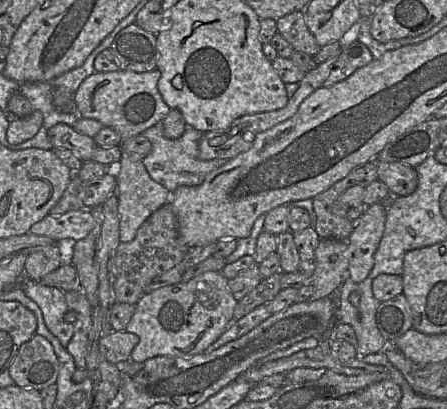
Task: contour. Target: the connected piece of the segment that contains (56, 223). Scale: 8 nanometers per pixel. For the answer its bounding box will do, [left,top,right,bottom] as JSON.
[30,209,94,245]

